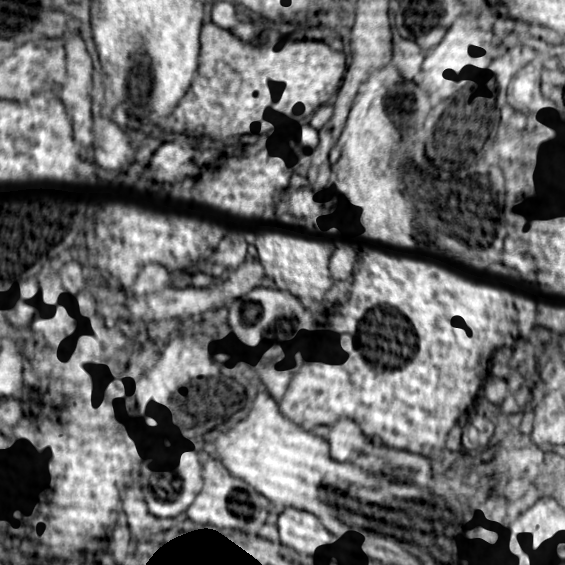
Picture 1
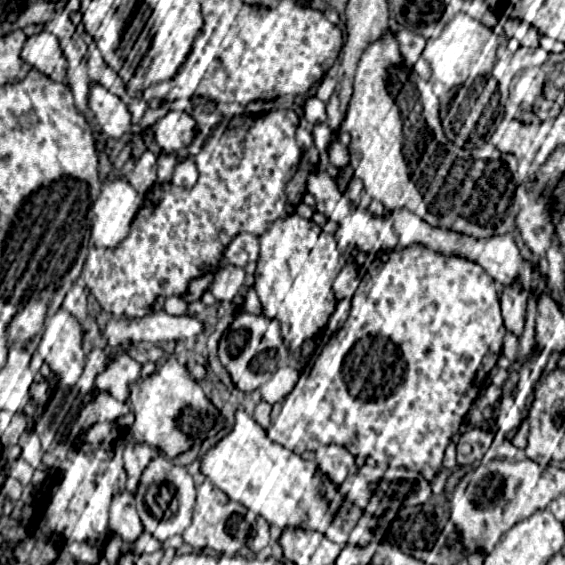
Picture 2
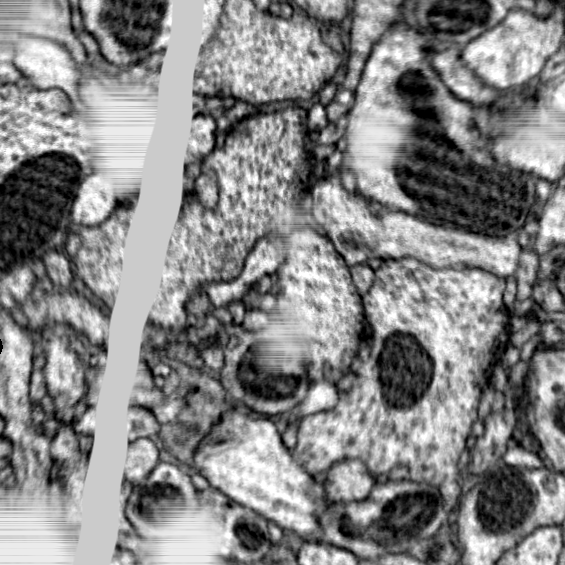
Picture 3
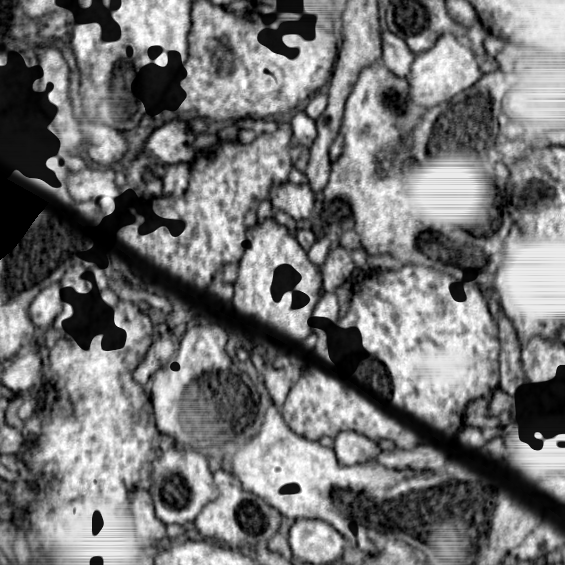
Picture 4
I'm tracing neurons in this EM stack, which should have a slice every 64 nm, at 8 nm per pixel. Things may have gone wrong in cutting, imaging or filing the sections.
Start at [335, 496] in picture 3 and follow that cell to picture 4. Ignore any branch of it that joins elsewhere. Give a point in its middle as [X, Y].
[350, 448]

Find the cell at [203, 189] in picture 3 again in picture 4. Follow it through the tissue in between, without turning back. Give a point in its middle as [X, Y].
[177, 177]

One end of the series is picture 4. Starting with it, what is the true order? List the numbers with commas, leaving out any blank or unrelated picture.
4, 1, 2, 3

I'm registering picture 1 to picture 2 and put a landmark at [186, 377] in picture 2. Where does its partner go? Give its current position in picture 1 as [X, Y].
[192, 357]

